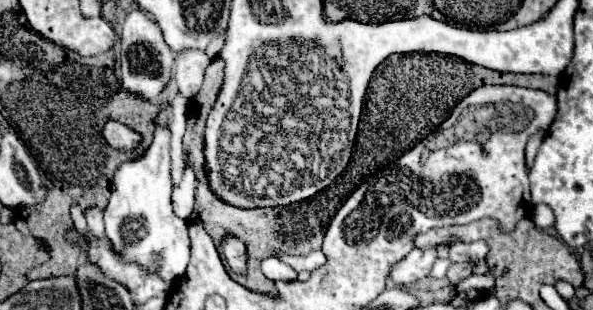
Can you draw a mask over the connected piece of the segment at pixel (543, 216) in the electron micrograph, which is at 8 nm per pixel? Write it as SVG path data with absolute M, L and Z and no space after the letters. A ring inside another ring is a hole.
M538 204L538 206L534 206L532 220L534 220L534 224L538 228L546 230L546 228L550 228L554 224L554 214L552 214L552 210L546 204Z

